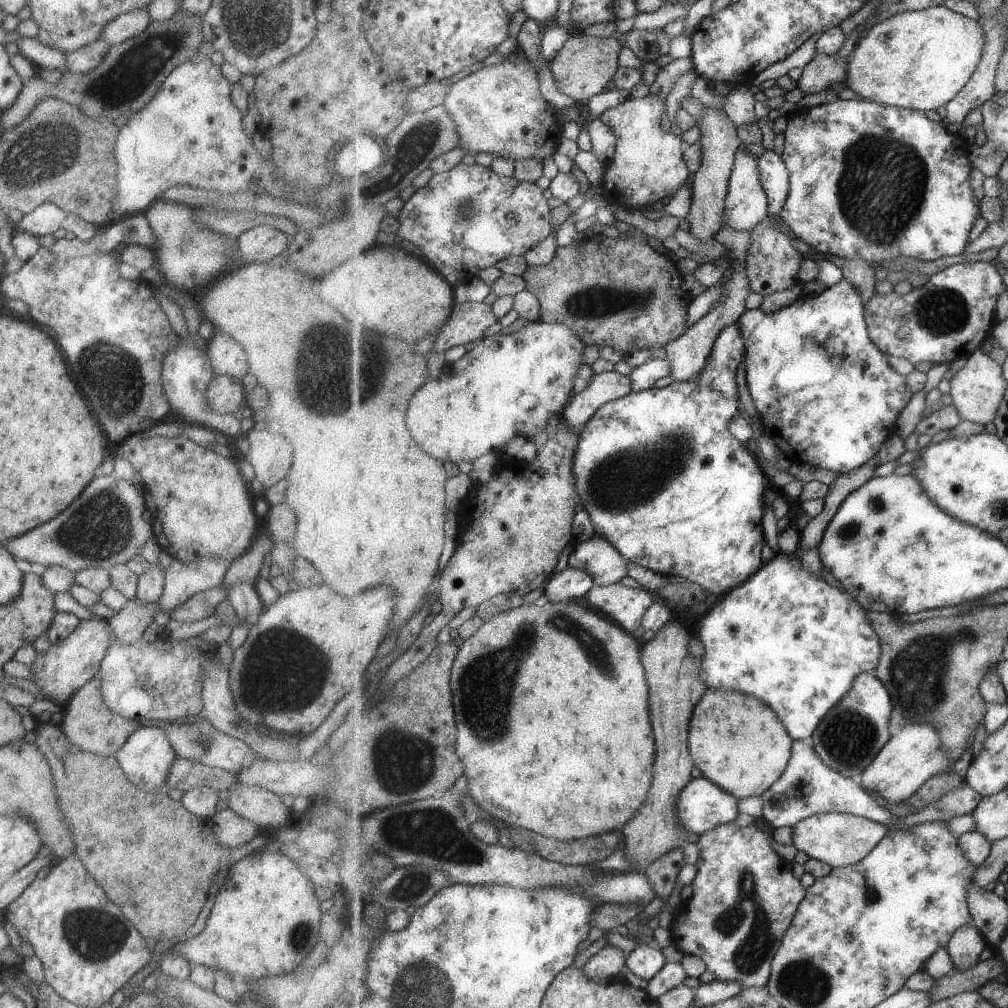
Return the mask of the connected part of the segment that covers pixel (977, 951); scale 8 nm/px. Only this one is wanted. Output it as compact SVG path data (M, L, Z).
M963 926L951 938L947 952L953 961L953 968L969 970L979 964L979 955L990 947L984 934L976 926Z

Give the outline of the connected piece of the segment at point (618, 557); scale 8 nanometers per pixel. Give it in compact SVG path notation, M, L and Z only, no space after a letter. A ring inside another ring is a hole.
M596 534L575 544L569 554L569 568L587 570L595 576L594 586L607 586L630 576L630 563L607 538Z

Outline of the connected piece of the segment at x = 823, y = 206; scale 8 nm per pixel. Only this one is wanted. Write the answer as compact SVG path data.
M838 99L833 103L825 103L822 105L817 105L816 107L811 107L810 109L804 111L800 110L791 118L787 120L787 128L784 130L784 134L786 135L785 141L785 150L782 154L783 160L786 162L787 168L790 172L790 191L785 201L785 206L780 210L780 216L783 221L790 227L792 232L796 235L797 238L804 241L810 247L814 247L816 251L822 253L830 253L837 254L837 256L843 256L843 258L859 258L860 260L867 260L871 266L873 264L880 264L886 270L888 263L891 260L895 260L895 258L899 258L899 256L907 256L911 258L918 258L919 260L937 260L937 258L941 258L943 256L957 256L957 254L962 254L967 250L967 246L969 246L969 234L971 234L971 228L973 228L973 223L975 219L982 215L982 202L975 199L973 196L973 188L971 188L971 170L973 170L974 162L969 158L969 142L965 139L962 131L953 134L953 132L949 132L941 122L933 122L931 118L927 118L925 116L925 112L911 109L911 108L901 108L889 105L881 105L879 103L869 101L869 100L842 100Z

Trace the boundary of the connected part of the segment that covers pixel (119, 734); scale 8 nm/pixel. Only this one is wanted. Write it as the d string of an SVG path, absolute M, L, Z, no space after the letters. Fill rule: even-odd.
M96 673L92 680L88 680L78 688L71 698L62 706L63 722L60 724L63 734L69 738L69 742L83 752L98 754L99 756L112 756L117 754L127 737L139 728L142 723L127 720L113 714L104 701L101 700L101 688L99 674Z

